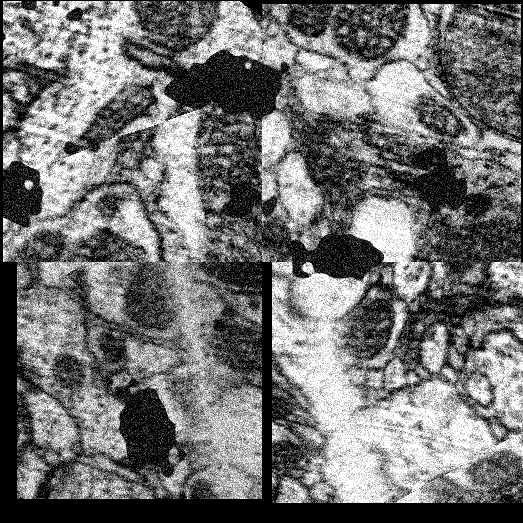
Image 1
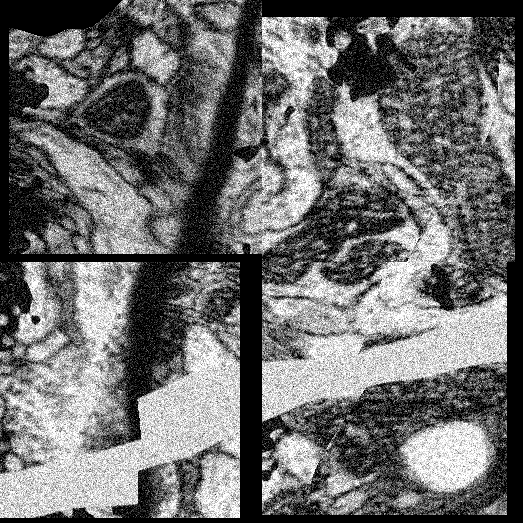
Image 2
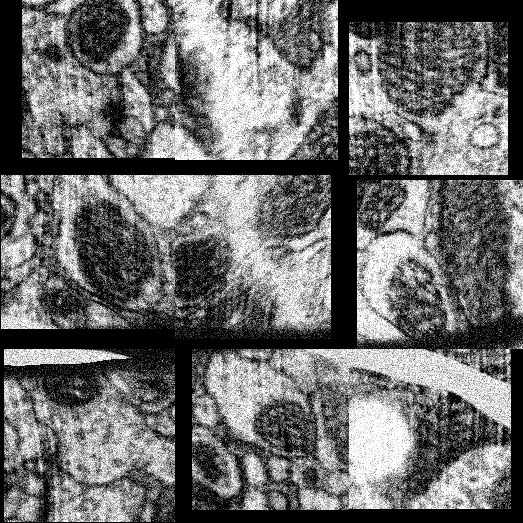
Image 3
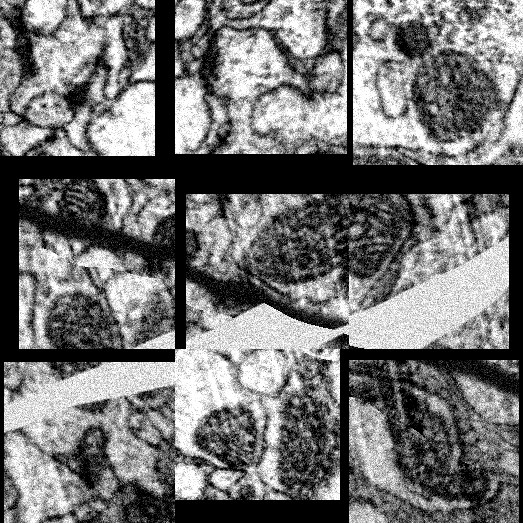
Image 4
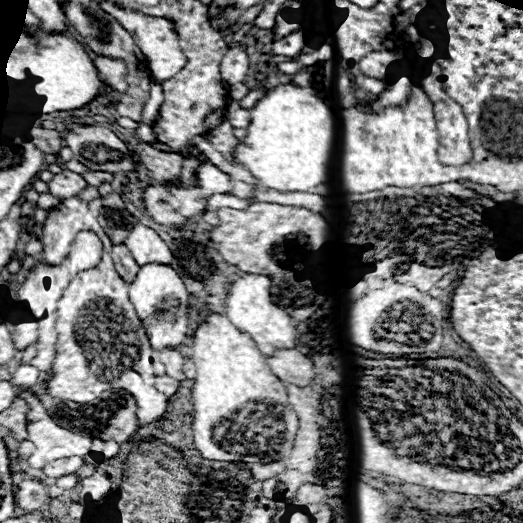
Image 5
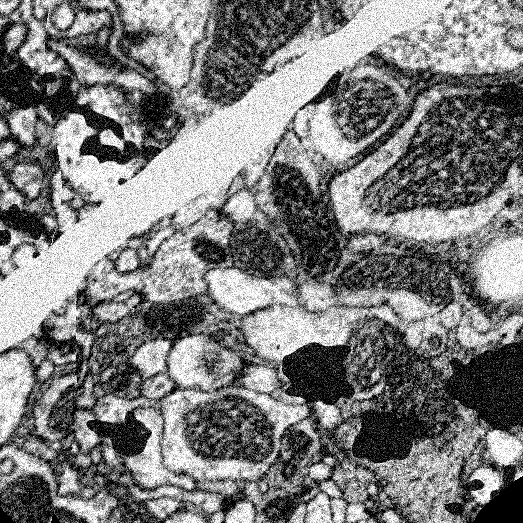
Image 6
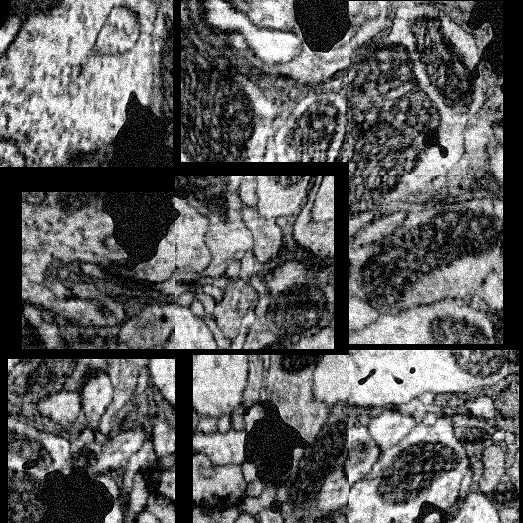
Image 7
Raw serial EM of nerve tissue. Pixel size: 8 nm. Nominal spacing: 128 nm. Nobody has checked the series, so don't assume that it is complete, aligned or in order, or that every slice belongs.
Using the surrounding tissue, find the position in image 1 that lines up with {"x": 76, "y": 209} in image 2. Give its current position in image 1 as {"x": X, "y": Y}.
{"x": 321, "y": 449}

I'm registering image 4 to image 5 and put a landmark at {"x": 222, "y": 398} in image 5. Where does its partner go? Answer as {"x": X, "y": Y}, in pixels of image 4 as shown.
{"x": 192, "y": 399}

